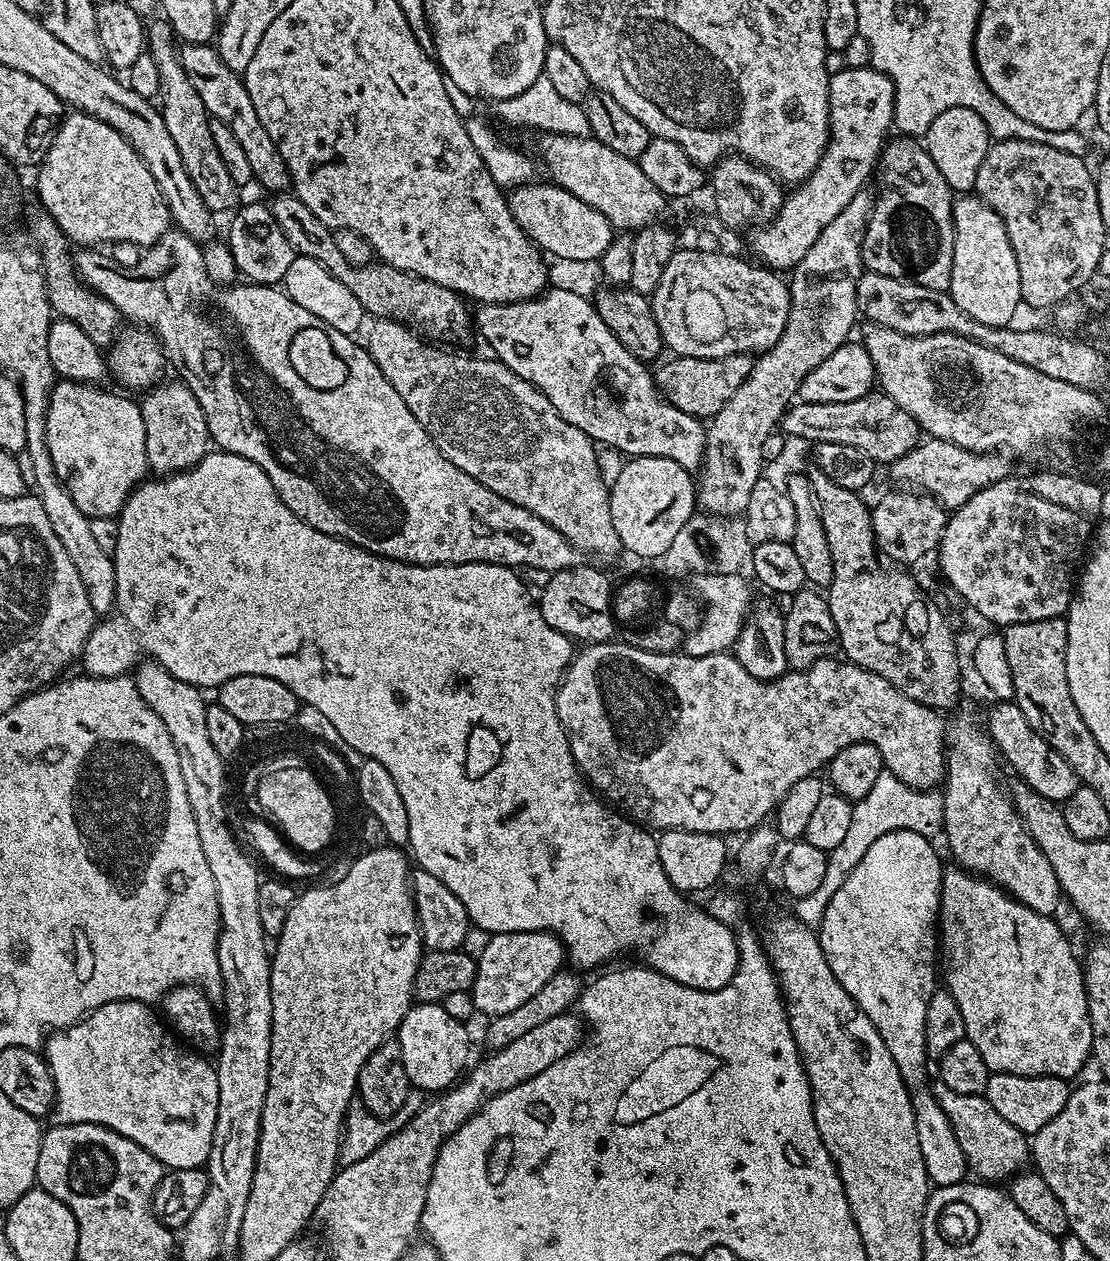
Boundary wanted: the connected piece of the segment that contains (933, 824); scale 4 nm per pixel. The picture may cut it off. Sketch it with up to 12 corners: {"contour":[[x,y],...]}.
{"contour":[[885,770],[855,801],[822,889],[831,894],[882,834],[944,827],[939,791]]}

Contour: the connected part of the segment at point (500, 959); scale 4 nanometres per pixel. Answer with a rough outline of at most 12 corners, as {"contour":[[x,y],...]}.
{"contour":[[497,932],[471,994],[510,1014],[566,964],[552,932]]}

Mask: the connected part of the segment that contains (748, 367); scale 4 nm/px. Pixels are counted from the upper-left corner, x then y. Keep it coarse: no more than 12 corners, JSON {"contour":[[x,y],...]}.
{"contour":[[677,355],[654,372],[678,410],[716,416],[746,382],[753,357]]}

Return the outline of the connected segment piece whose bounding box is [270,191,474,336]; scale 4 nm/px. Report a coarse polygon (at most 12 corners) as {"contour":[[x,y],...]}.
{"contour":[[291,191],[270,207],[294,251],[317,259],[369,317],[464,336],[459,292],[342,258],[335,231]]}

